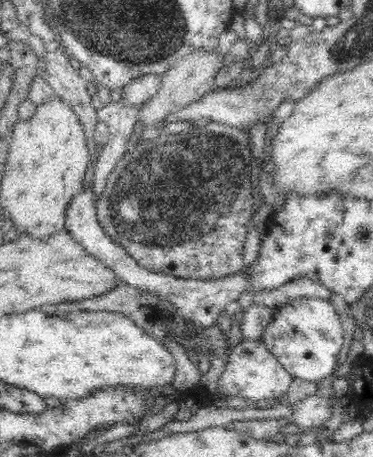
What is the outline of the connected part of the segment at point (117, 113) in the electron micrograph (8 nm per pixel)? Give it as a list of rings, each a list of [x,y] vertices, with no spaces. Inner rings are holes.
[[[112,101],[101,109],[97,109],[96,113],[98,113],[98,120],[106,123],[109,130],[107,142],[103,145],[95,163],[94,179],[91,183],[91,190],[97,201],[97,198],[104,191],[110,173],[114,171],[114,167],[126,153],[126,145],[134,126],[137,124],[140,113],[139,106],[132,107]]]

